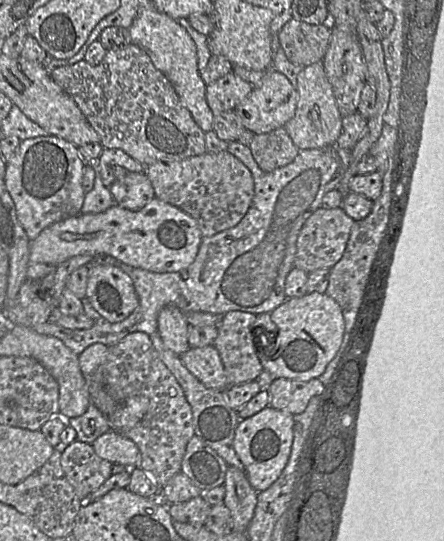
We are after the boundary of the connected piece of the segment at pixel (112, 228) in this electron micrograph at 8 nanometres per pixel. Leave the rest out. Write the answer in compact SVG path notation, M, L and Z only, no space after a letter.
M156 197L142 209L132 211L114 205L104 212L80 213L54 223L44 230L29 245L29 261L57 267L77 255L108 255L122 264L154 273L178 272L187 269L195 260L202 236L197 222L179 208Z

